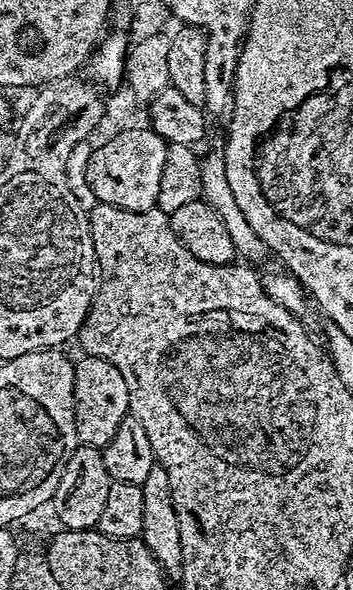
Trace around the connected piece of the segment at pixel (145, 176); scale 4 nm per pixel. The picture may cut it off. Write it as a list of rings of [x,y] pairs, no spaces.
[[[150,127],[123,131],[90,155],[90,161],[83,168],[83,179],[89,183],[88,192],[103,205],[140,213],[156,209],[166,152],[167,142]]]

